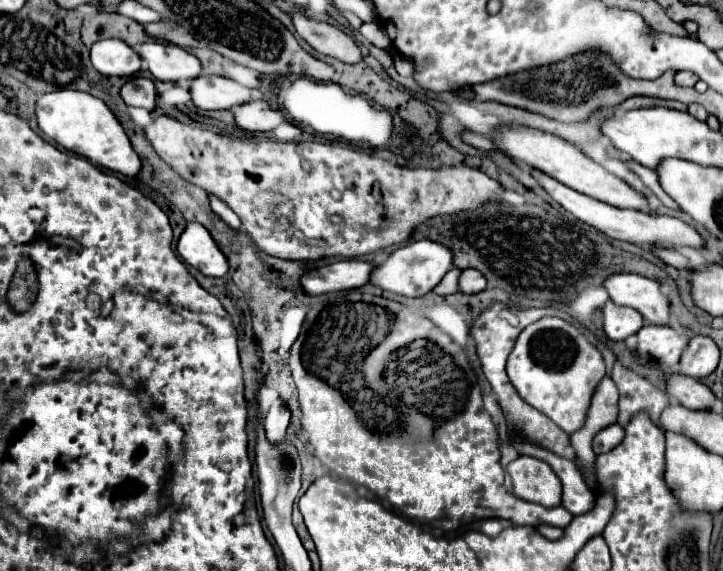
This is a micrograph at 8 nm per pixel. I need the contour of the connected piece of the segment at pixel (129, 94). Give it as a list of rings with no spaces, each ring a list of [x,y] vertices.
[[[135,77],[121,87],[121,97],[129,107],[143,107],[147,111],[155,109],[155,85],[151,79]]]

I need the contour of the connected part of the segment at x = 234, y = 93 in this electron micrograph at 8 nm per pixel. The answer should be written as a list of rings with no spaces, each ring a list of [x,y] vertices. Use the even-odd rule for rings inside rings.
[[[201,75],[191,81],[191,97],[199,109],[233,109],[253,99],[253,91],[225,77]]]

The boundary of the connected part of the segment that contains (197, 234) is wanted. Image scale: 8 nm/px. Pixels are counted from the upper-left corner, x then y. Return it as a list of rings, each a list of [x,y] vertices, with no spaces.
[[[187,223],[179,245],[179,255],[191,267],[199,269],[207,277],[223,277],[229,271],[229,263],[221,249],[215,245],[211,233],[199,223]]]

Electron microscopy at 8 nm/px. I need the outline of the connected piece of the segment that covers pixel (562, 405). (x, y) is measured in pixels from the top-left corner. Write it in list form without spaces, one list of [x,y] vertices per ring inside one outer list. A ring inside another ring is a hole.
[[[543,317],[521,331],[507,359],[507,375],[517,393],[563,431],[575,433],[587,419],[595,385],[605,377],[605,361],[595,345],[561,317]]]

